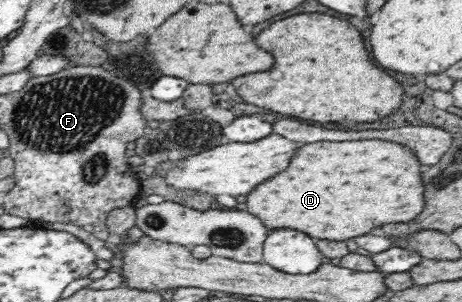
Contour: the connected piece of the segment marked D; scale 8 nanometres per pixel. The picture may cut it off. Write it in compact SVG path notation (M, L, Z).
M320 141L304 145L296 151L290 167L284 173L264 181L247 193L244 201L246 212L264 221L268 231L280 227L292 227L308 233L311 238L346 241L370 233L374 227L386 223L406 223L422 213L424 207L424 187L420 177L420 163L410 153L410 149L390 143L390 141Z

